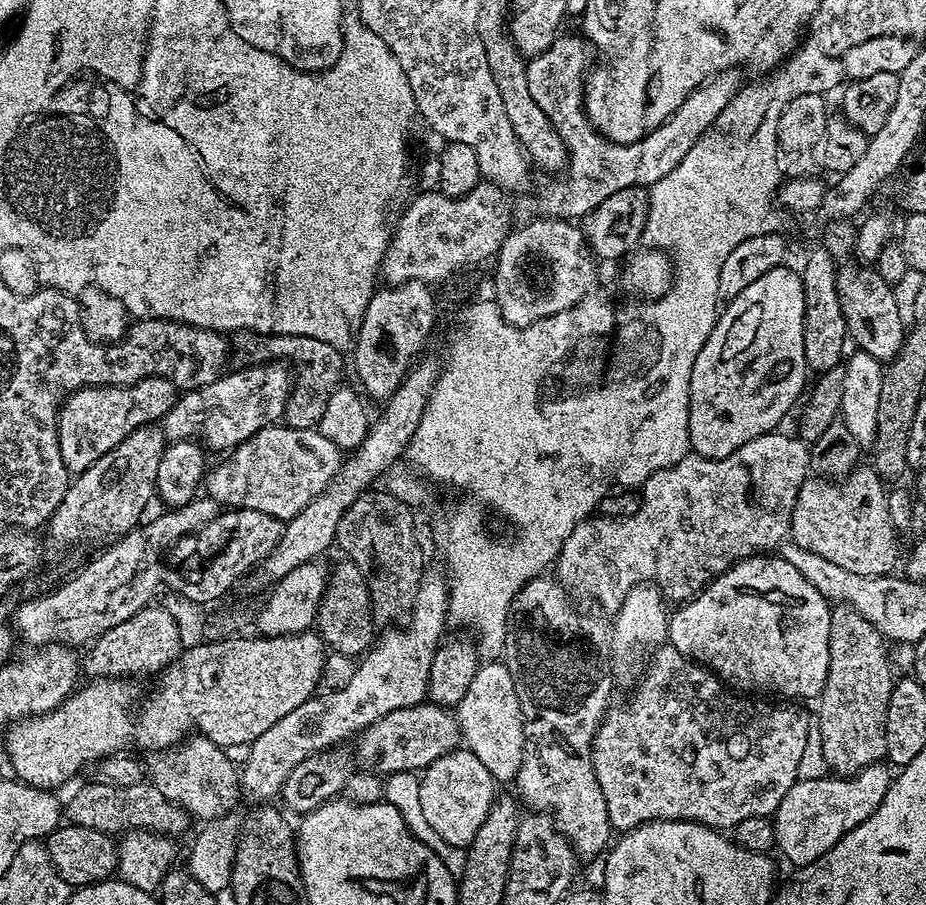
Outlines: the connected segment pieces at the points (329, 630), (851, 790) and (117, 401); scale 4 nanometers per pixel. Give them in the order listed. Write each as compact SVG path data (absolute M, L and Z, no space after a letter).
M341 559L341 564L334 568L324 597L321 598L320 608L316 612L315 627L318 635L329 649L341 652L344 656L360 658L373 647L374 617L372 615L372 599L366 586L366 578L362 570L353 560Z
M884 762L869 764L855 776L825 778L822 780L797 779L776 808L772 825L776 835L777 853L781 852L797 869L813 864L826 854L854 826L866 822L886 798L886 790L894 779L889 765Z
M151 376L137 384L127 384L124 388L101 386L73 392L60 407L58 442L62 450L62 462L68 467L69 473L85 472L134 430L163 421L177 399L177 388L164 376Z

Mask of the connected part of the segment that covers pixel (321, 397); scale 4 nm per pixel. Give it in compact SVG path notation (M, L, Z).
M247 330L237 331L235 336L235 355L237 352L244 359L245 365L257 366L283 362L290 366L294 373L294 395L284 411L283 423L289 428L316 428L325 414L326 403L330 400L330 396L343 385L345 353L328 342L319 341L318 338L290 334L273 336L267 332Z

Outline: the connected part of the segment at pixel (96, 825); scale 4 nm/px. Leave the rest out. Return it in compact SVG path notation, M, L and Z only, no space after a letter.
M94 780L92 784L82 787L71 798L69 804L65 805L64 814L69 823L111 836L120 836L131 831L152 831L178 838L192 824L190 814L165 798L148 780L128 787Z

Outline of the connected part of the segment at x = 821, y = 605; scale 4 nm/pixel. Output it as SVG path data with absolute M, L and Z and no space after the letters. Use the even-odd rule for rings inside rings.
M757 554L747 560L741 560L739 564L733 564L728 571L723 572L721 576L717 576L694 599L688 601L687 604L679 605L668 617L667 643L671 647L677 648L687 660L707 668L709 672L719 676L725 682L733 680L738 687L745 688L748 692L777 692L780 696L793 696L791 698L793 701L806 702L802 700L808 700L811 696L812 699L819 697L820 691L823 690L826 682L826 674L830 666L831 613L832 608L829 601L824 600L822 594L818 594L818 590L814 590L814 586L810 586L810 582L806 582L806 578L802 578L802 574L798 574L798 570L794 570L794 566L790 566L790 562L781 560L772 554Z

